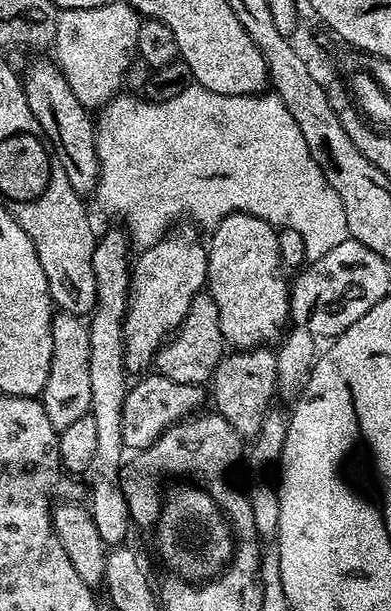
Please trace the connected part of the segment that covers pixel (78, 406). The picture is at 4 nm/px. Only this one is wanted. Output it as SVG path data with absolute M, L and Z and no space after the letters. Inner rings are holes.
M56 310L51 316L51 332L53 357L49 361L49 377L45 381L41 402L45 417L49 417L49 425L53 425L58 433L76 423L80 417L85 417L91 410L93 392L89 378L89 329L80 316Z

